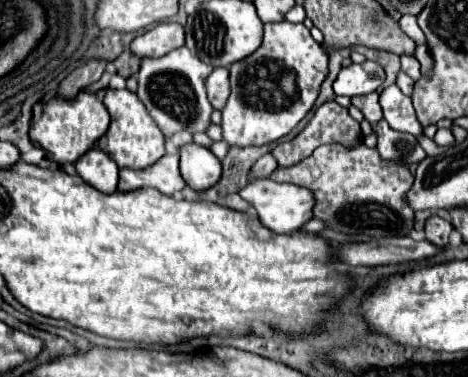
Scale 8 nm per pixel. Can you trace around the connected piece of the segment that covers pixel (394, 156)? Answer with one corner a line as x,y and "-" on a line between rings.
379,120
379,122
371,124
371,126
373,126
373,132
379,138
377,150
381,152
381,158
395,160
395,162
411,166
415,162
421,162
427,156
423,152
423,148
419,146
415,136
393,130
385,120

